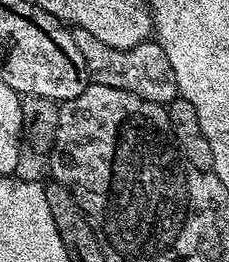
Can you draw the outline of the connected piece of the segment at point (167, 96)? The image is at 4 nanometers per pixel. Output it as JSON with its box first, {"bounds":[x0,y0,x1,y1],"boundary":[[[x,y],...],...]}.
{"bounds":[73,28,180,104],"boundary":[[[74,28],[73,34],[75,43],[86,61],[92,82],[100,83],[104,87],[118,88],[122,92],[134,92],[134,96],[142,96],[142,100],[161,104],[173,102],[178,97],[180,89],[174,76],[174,68],[170,68],[170,60],[159,42],[149,40],[129,50],[119,50],[103,44],[85,29]]]}

